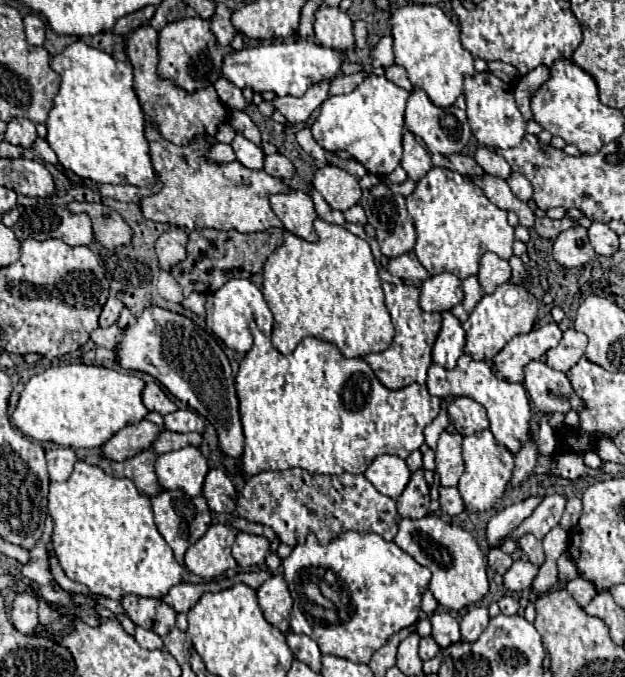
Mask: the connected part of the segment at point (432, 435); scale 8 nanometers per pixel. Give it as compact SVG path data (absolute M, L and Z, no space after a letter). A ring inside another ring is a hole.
M446 398L444 402L442 402L442 410L440 410L440 416L428 426L428 428L424 428L424 436L426 436L426 444L432 448L432 450L436 450L436 442L438 442L440 432L450 424L450 420L448 420L448 414L446 414L446 406L448 406L448 400L450 398Z

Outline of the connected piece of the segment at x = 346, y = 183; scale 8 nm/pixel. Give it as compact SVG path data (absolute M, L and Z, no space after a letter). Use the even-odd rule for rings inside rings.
M332 164L318 168L312 184L324 196L324 200L334 210L340 210L340 212L346 212L362 196L358 180L352 174L348 174L344 168L338 168Z

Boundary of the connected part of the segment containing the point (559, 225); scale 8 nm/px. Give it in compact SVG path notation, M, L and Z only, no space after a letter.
M536 218L536 226L534 226L534 230L536 230L536 234L540 236L540 238L550 238L550 240L554 240L562 230L568 230L570 226L574 226L576 224L576 220L570 220L570 218L562 218L562 220L550 220L550 218Z

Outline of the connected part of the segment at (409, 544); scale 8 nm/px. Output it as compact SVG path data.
M428 514L424 518L400 518L398 520L398 534L394 542L408 552L418 564L426 566L432 572L430 592L438 600L438 604L450 610L462 610L474 602L478 602L488 592L488 576L484 554L476 542L476 538L460 528L444 522L442 518Z

